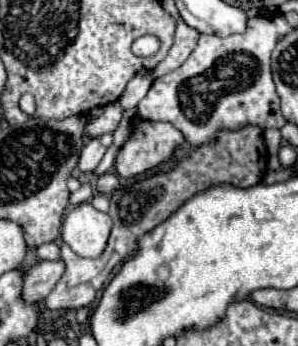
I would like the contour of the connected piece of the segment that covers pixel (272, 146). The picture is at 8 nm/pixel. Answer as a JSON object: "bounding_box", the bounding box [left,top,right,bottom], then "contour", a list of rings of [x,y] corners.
{"bounding_box":[264,130,282,162],"contour":[[[266,130],[264,132],[264,142],[266,142],[266,146],[268,146],[268,154],[270,154],[270,160],[274,162],[276,160],[276,156],[278,156],[278,150],[280,150],[280,142],[282,142],[282,138],[280,138],[280,132],[278,130]]]}

